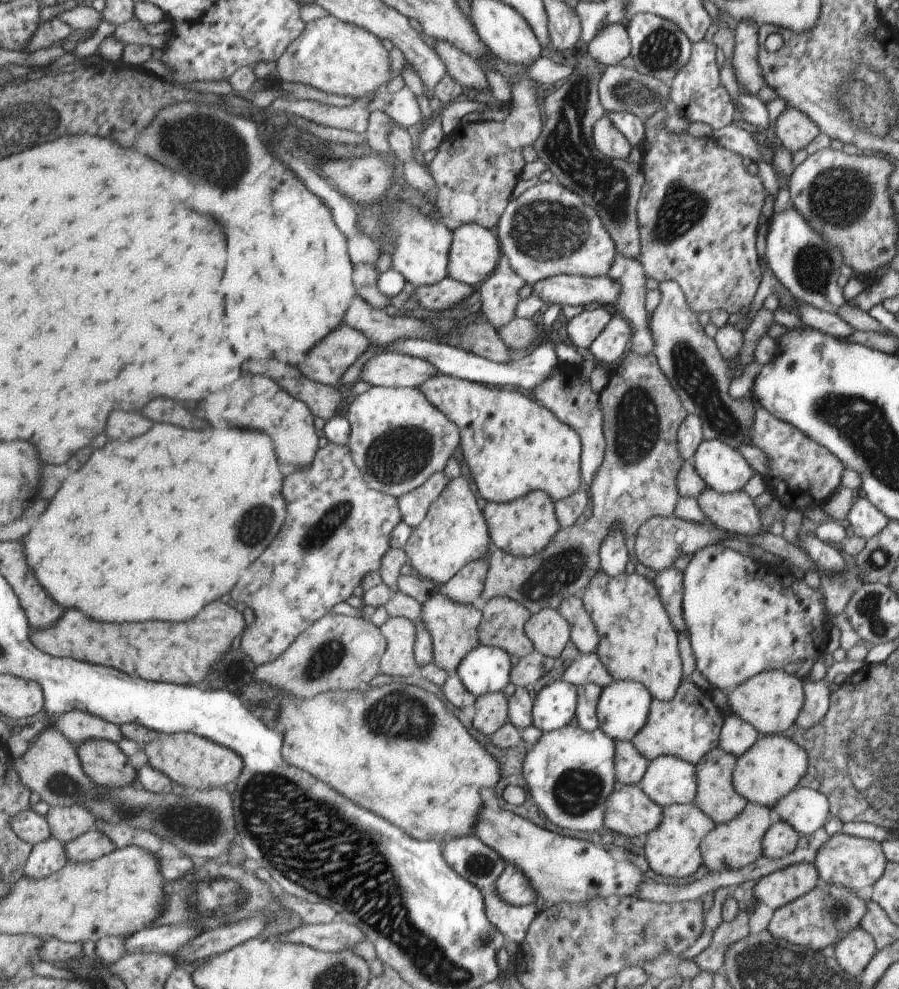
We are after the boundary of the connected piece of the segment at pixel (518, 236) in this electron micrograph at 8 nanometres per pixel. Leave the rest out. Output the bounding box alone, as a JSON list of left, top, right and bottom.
[495,179,617,286]

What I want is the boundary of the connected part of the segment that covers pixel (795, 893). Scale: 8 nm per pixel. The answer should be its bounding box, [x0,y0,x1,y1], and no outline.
[753,862,817,910]

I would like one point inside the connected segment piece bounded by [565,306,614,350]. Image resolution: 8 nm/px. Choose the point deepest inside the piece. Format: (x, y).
(582, 329)

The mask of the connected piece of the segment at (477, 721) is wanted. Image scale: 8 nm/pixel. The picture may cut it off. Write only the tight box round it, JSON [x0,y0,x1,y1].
[471,691,508,736]

